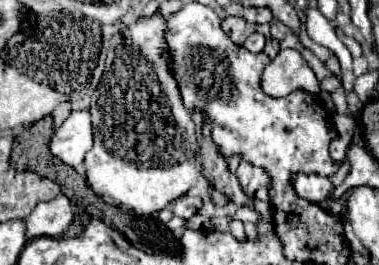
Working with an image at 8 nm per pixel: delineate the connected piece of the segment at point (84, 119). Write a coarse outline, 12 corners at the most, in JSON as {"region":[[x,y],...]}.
{"region":[[78,110],[56,128],[50,150],[85,174],[92,118]]}

